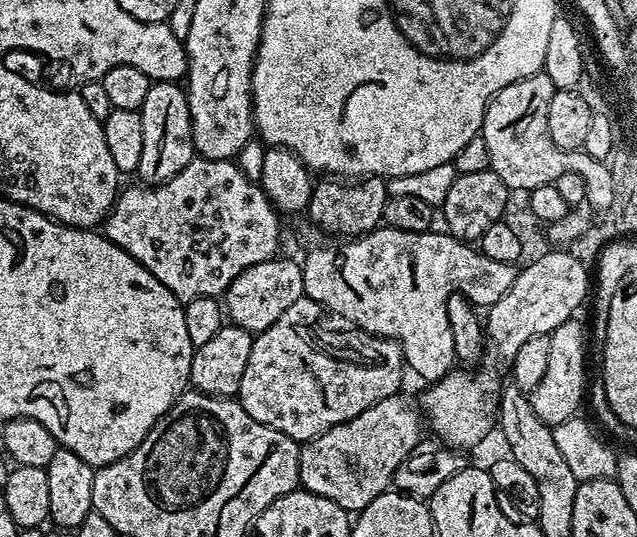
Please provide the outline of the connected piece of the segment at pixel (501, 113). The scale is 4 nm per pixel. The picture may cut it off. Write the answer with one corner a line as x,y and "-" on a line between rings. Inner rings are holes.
543,70
530,74
518,82
510,82
488,104
480,135
490,150
490,168
513,193
529,194
536,187
553,184
567,172
579,174
586,182
586,201
598,211
607,213
614,202
612,169
598,158
590,158
583,150
571,152
554,146
550,126
546,126
546,113
550,111
550,98
557,92
554,82

